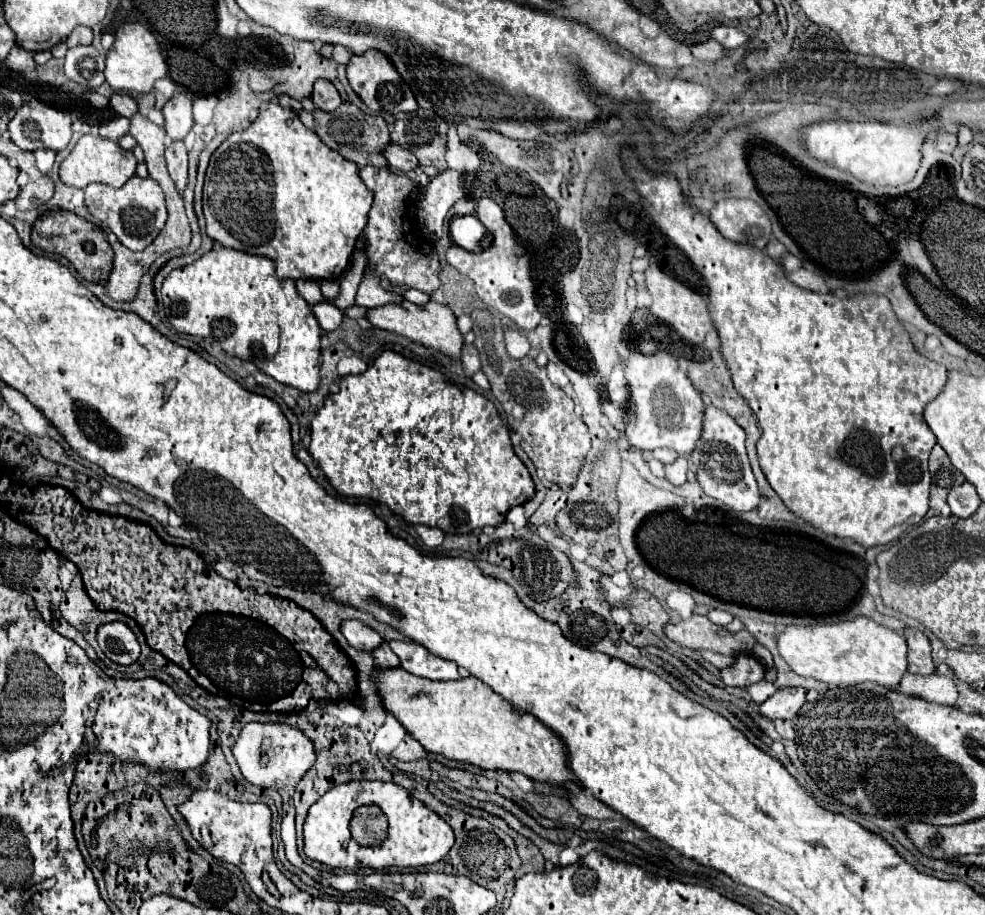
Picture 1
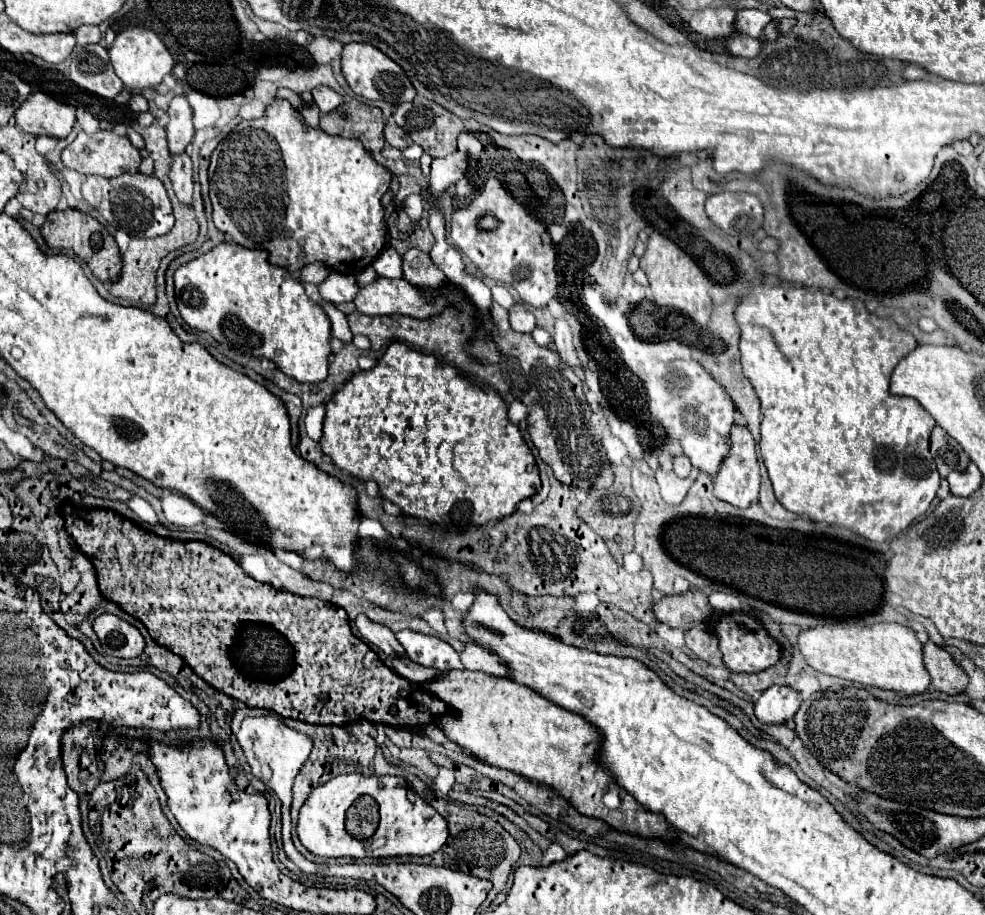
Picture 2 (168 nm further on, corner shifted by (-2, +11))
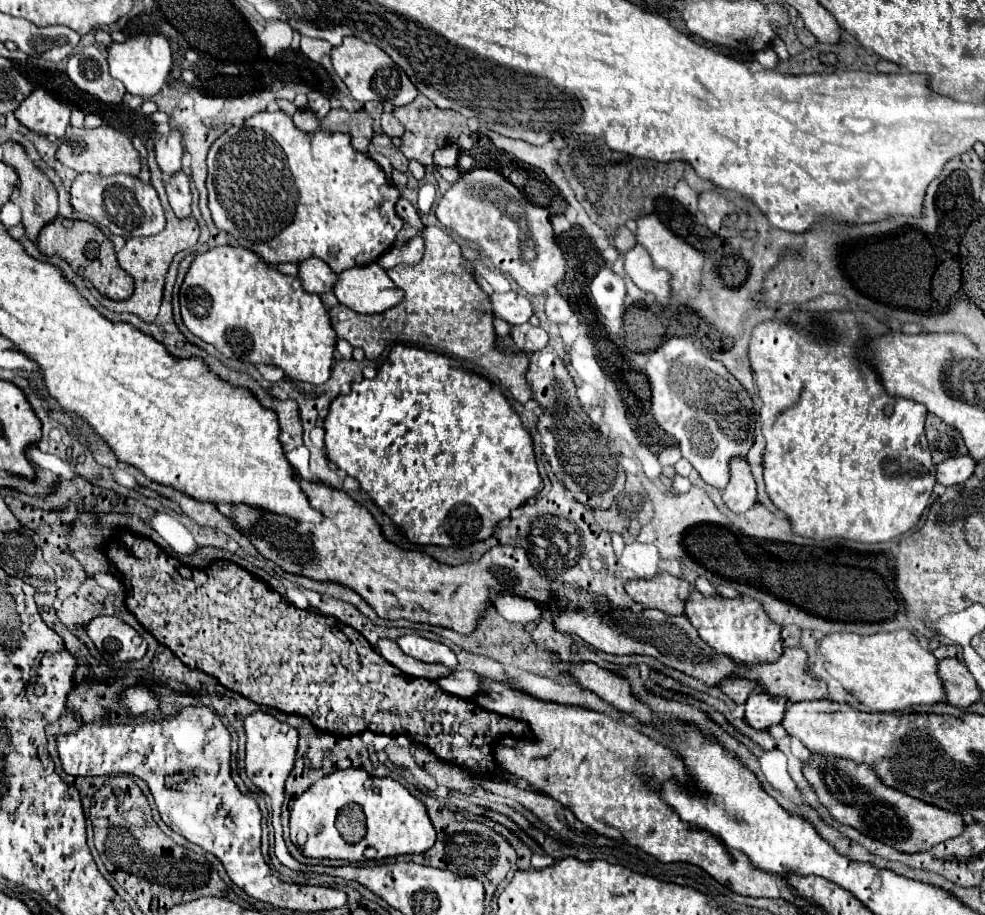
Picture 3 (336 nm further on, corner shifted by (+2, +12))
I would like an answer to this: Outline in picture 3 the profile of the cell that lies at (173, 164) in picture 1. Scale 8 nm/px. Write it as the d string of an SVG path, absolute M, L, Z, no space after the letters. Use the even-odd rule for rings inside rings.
M178 172L176 176L172 176L166 184L166 194L168 194L168 202L174 210L174 214L178 218L188 218L190 216L190 202L192 202L192 194L190 194L190 184L188 184L188 176L184 172Z

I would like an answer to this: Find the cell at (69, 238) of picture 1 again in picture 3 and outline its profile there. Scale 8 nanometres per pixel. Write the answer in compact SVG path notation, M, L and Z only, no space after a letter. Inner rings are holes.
M56 218L50 224L46 224L38 236L38 250L46 256L58 256L66 260L72 270L86 278L102 296L110 300L126 300L134 292L134 280L124 272L116 262L116 252L112 242L100 232L98 226L82 220L68 220L68 218Z

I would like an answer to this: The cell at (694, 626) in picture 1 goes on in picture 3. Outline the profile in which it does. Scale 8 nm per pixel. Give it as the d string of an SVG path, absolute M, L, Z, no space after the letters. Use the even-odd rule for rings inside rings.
M660 572L650 580L630 580L624 584L624 590L634 602L640 602L644 608L658 608L670 616L676 616L684 614L684 602L690 592L690 582L668 572Z

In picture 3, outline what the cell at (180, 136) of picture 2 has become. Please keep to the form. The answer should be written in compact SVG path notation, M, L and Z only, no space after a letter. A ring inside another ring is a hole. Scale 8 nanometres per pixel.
M172 130L166 136L160 136L154 148L156 148L156 162L162 174L172 176L180 172L180 158L182 158L184 146L182 146L182 134L178 130Z

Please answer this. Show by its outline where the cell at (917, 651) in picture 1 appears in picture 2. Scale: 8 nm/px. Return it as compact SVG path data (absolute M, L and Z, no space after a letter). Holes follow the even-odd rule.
M932 641L924 643L924 665L932 677L932 687L950 695L962 693L968 679L954 659Z

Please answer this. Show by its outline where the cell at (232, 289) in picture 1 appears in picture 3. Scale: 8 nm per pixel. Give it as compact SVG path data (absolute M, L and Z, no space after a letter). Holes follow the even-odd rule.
M218 246L198 254L182 282L180 306L186 328L226 358L278 366L296 382L324 384L330 378L336 332L320 296L304 292L298 278L278 272L252 250Z

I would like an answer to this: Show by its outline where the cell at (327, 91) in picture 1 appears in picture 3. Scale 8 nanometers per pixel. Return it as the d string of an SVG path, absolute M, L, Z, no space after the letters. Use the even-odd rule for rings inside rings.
M310 92L308 94L308 108L316 114L318 120L322 120L330 110L330 100L326 96L322 96L320 92Z

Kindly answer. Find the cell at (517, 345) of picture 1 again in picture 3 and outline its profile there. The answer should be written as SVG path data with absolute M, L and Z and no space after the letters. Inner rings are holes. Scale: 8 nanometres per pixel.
M506 292L506 294L492 294L492 308L498 318L504 318L508 324L524 324L532 316L532 304L526 296L518 292Z

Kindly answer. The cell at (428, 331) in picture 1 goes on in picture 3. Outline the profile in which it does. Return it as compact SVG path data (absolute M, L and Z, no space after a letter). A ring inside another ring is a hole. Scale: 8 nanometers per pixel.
M372 262L338 274L334 296L340 304L356 312L378 314L392 308L396 302L402 302L404 292L392 284L382 266Z

